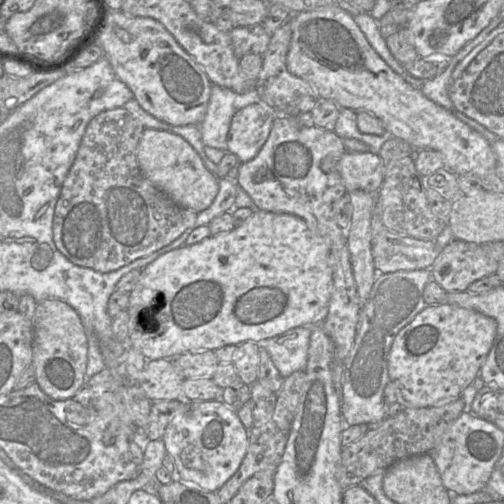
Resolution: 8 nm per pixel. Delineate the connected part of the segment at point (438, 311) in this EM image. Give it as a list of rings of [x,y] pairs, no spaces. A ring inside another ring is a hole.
[[[448,303],[428,305],[395,336],[389,354],[387,371],[390,381],[400,389],[404,407],[427,408],[453,402],[477,376],[497,335],[495,319],[475,310]]]

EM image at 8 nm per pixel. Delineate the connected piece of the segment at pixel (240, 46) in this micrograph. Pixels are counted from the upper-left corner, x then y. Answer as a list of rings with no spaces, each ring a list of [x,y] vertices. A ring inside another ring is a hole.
[[[261,24],[236,27],[229,32],[235,55],[240,59],[246,54],[263,55],[271,40]]]

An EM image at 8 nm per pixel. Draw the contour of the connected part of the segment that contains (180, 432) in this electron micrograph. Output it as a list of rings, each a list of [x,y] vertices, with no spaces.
[[[221,400],[187,401],[169,421],[162,440],[174,460],[179,480],[216,492],[240,467],[247,452],[248,430],[237,411]]]

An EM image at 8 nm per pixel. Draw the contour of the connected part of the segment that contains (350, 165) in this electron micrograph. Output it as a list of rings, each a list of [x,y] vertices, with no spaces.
[[[346,151],[336,169],[348,194],[355,190],[377,194],[385,177],[381,158],[372,152]]]

